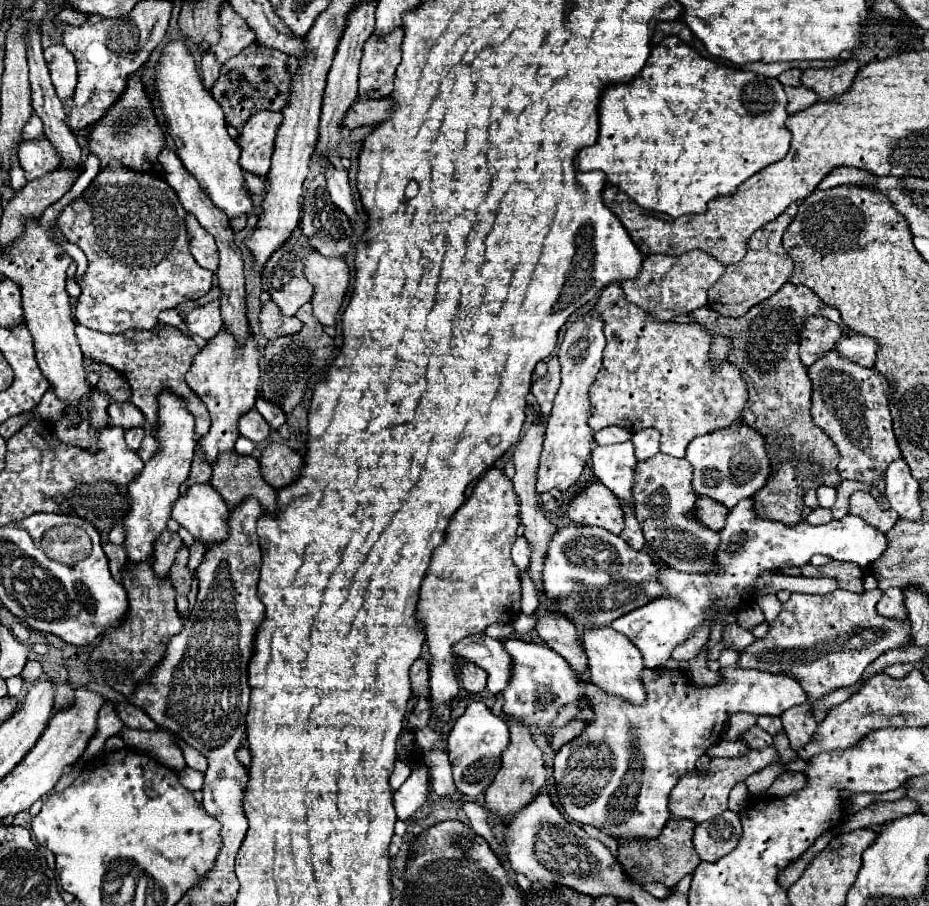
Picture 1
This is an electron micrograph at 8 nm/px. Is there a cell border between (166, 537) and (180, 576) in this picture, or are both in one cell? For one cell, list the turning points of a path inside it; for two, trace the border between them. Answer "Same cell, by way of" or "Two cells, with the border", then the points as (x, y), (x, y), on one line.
Two cells, with the border (168, 578), (169, 571), (171, 570), (171, 567), (173, 567), (173, 565), (175, 564), (177, 553), (181, 550), (181, 547), (184, 546)

